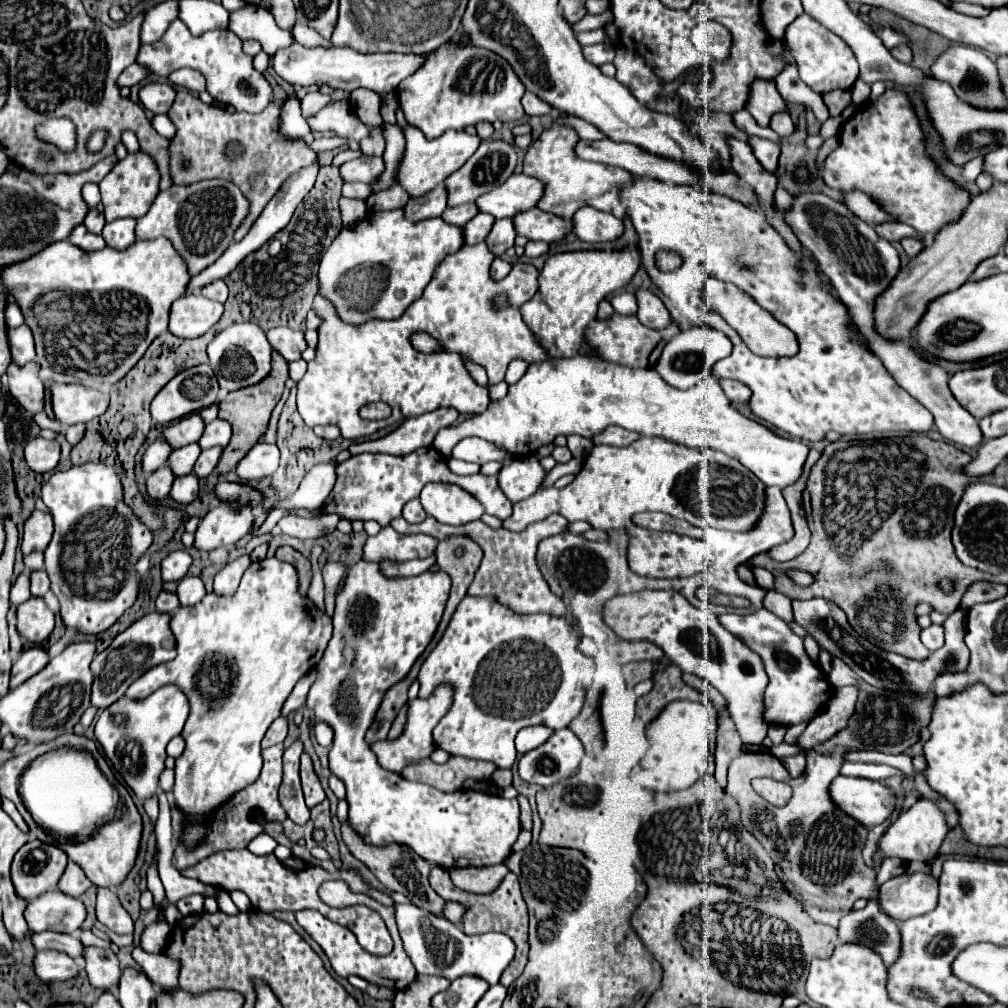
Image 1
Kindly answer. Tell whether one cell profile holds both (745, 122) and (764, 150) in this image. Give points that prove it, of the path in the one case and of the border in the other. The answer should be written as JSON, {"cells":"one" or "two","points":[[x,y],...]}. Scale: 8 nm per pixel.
{"cells":"two","points":[[748,135],[760,136],[766,138],[767,140],[779,143]]}

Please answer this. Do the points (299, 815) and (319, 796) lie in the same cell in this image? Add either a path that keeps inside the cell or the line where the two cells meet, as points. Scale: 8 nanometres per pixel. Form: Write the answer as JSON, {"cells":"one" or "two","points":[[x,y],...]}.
{"cells":"two","points":[[304,752],[301,754],[300,757],[300,781],[302,784],[302,791],[304,794],[305,802],[307,803],[307,806],[310,809]]}

